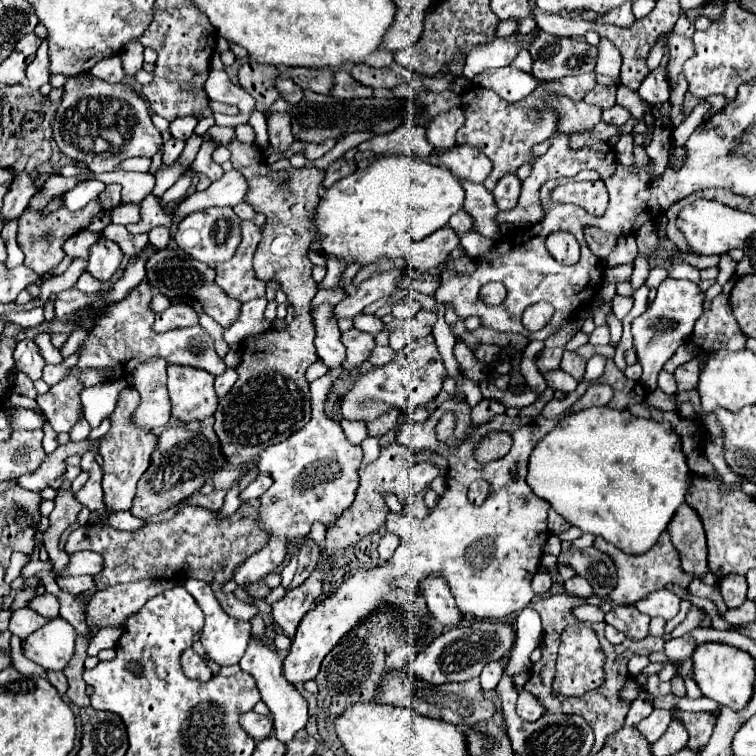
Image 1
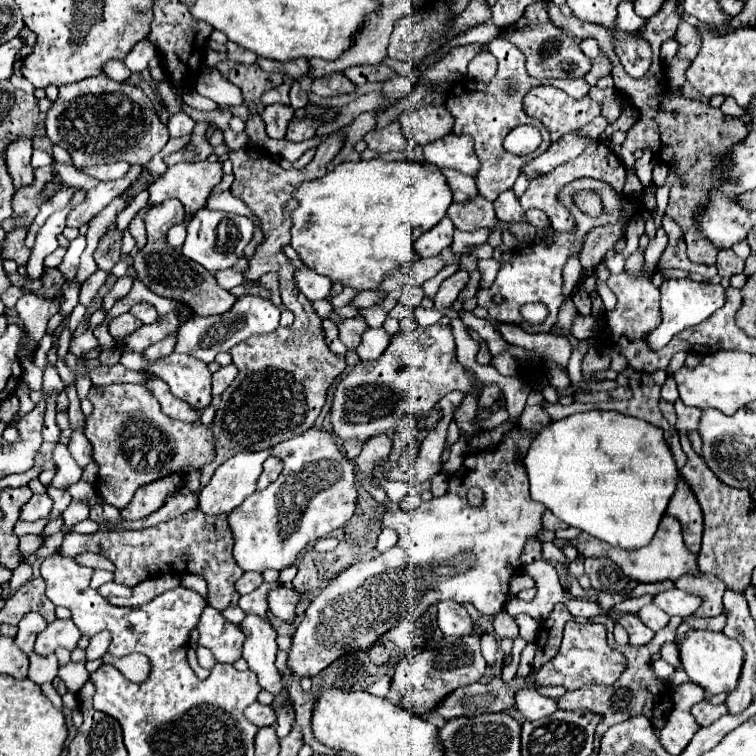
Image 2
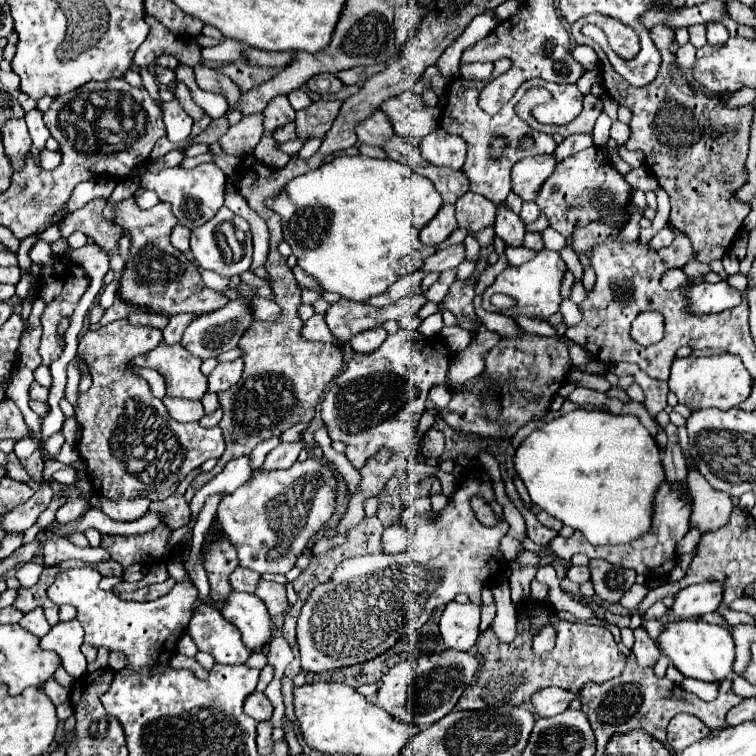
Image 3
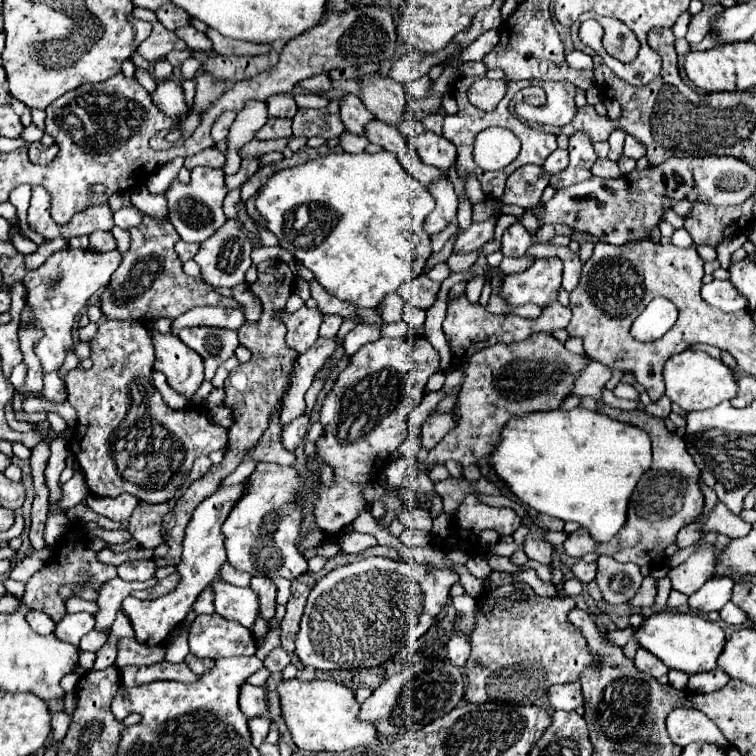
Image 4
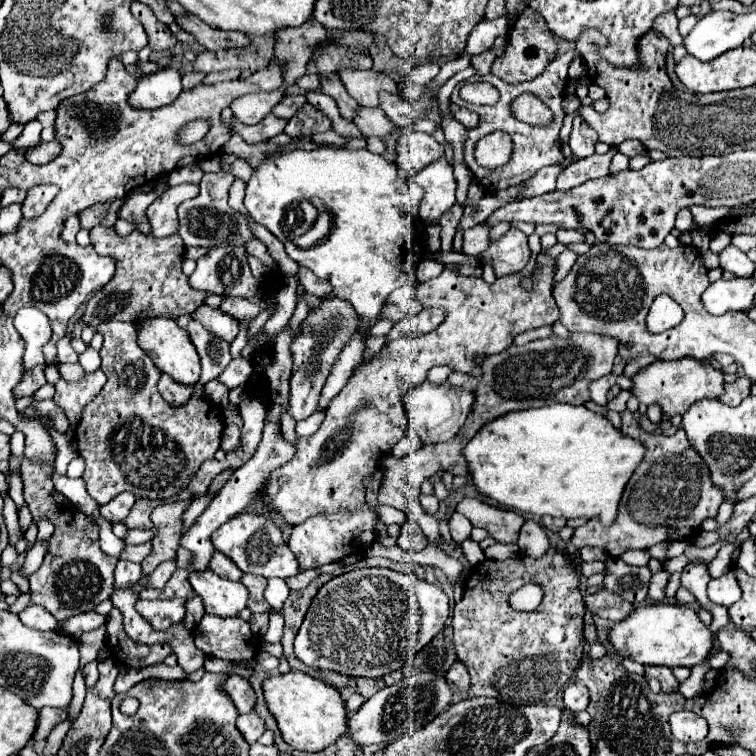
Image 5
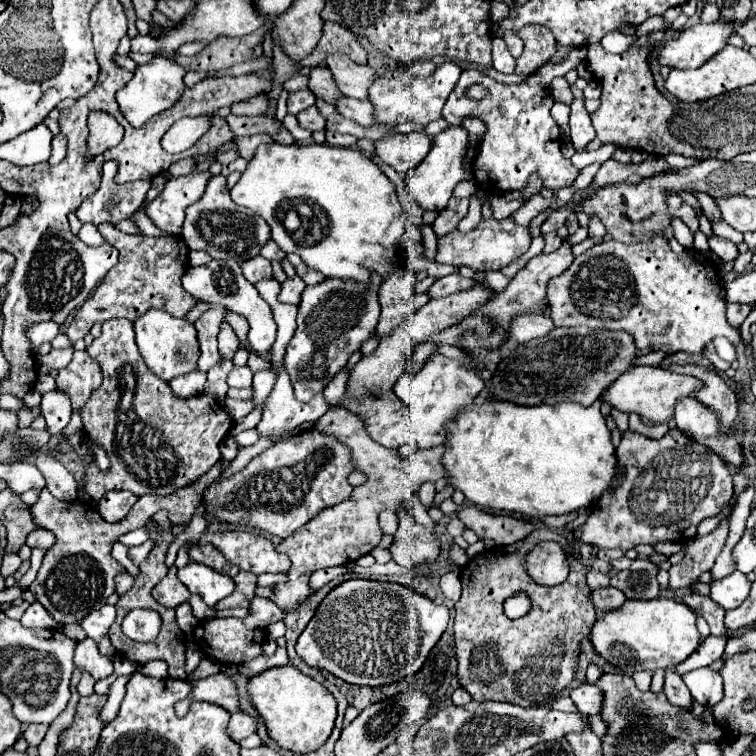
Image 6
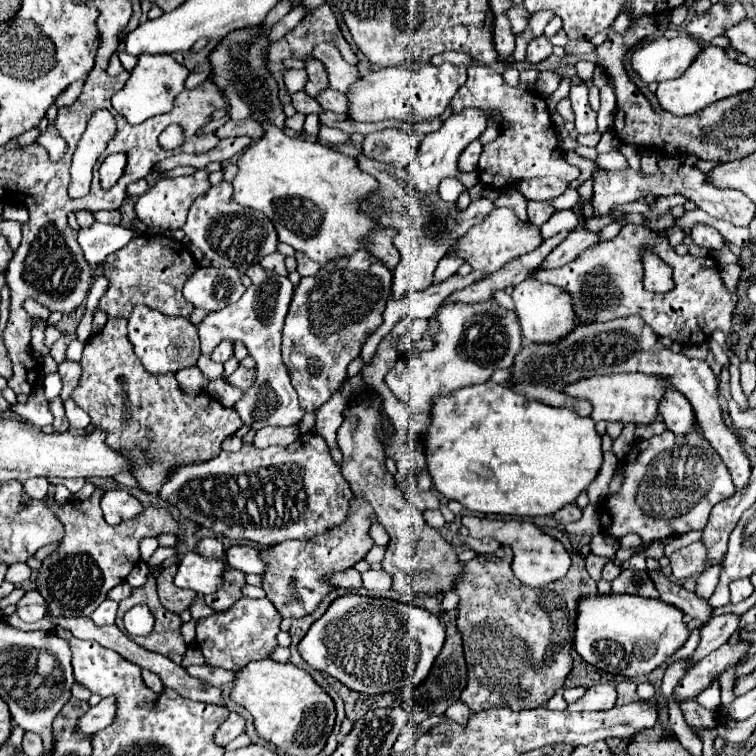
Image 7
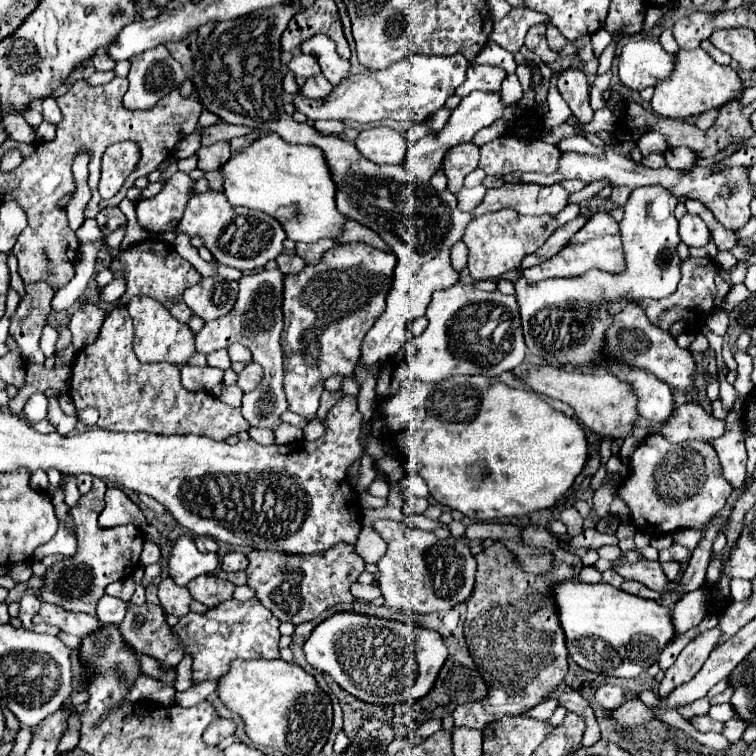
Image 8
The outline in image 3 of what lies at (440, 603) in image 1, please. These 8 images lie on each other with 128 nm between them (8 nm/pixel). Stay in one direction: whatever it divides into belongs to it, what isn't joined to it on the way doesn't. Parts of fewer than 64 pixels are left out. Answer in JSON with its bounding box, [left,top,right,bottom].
[440,602,480,652]

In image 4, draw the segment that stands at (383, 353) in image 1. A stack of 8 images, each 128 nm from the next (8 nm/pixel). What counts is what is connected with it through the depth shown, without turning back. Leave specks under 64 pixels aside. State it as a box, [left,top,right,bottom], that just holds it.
[344,324,380,356]

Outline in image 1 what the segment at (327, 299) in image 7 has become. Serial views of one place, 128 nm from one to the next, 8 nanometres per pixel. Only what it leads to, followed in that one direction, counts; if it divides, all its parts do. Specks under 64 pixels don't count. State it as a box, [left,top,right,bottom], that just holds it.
[240,472,272,500]

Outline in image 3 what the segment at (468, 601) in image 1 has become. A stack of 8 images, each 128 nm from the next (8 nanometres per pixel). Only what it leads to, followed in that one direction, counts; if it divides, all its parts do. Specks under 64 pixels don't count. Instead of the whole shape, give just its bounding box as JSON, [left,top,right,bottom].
[296,472,508,672]

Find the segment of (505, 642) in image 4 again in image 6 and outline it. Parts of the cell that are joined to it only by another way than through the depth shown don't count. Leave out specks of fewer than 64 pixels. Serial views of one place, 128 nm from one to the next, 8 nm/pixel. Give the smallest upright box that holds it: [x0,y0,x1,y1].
[454,528,596,706]

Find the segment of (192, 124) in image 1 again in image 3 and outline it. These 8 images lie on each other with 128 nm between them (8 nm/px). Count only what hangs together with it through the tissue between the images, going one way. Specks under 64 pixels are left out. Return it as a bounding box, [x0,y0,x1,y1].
[160,98,194,142]

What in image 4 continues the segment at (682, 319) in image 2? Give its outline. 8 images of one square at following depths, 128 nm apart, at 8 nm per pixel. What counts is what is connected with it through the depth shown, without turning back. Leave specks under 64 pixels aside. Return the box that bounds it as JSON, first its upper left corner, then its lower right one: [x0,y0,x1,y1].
[702,280,746,312]

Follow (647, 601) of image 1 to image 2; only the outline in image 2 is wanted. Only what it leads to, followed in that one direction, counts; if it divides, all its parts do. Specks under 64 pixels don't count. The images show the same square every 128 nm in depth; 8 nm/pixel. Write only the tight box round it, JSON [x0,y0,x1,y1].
[654,588,702,618]

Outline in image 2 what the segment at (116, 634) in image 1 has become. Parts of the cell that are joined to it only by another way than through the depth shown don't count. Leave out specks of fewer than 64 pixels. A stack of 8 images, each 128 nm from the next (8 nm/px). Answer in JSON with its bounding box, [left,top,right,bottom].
[86,632,110,660]

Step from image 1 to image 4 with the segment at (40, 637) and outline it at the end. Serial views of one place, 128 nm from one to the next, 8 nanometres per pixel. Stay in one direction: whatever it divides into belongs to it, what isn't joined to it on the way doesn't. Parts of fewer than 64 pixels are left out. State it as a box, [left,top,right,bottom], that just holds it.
[54,612,94,644]

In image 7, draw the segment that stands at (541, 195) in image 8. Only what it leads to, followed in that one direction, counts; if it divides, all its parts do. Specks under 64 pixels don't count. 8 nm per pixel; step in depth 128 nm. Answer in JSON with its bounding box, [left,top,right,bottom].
[526,200,554,226]

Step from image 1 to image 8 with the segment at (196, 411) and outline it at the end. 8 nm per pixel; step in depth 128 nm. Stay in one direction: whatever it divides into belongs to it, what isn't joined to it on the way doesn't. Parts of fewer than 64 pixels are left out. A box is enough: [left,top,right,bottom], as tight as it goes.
[128,296,196,366]

